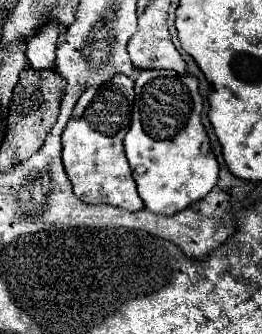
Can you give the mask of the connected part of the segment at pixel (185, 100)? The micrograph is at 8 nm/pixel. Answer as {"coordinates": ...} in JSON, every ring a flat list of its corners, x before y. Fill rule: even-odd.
{"coordinates":[[169,69,141,71,135,81,135,107,131,129,125,135,125,155,137,181,145,209,173,215,201,201,217,183,219,163,201,121,203,99,193,75,177,75]]}

